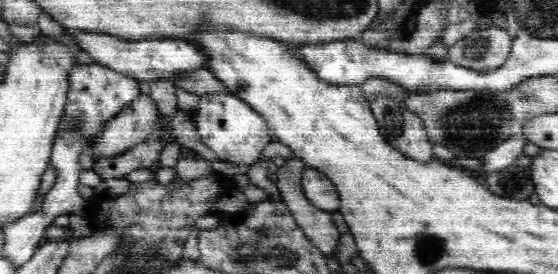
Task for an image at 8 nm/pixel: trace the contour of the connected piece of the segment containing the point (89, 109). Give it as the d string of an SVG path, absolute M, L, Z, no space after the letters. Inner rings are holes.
M96 62L90 65L76 64L75 68L71 69L71 76L68 77L67 82L70 83L67 106L64 108L56 137L65 131L65 124L70 123L70 131L78 131L78 135L86 139L86 148L92 148L93 144L97 143L98 135L101 135L101 128L110 119L122 113L126 100L140 96L139 81L96 64ZM74 123L78 123L78 128L73 128Z

